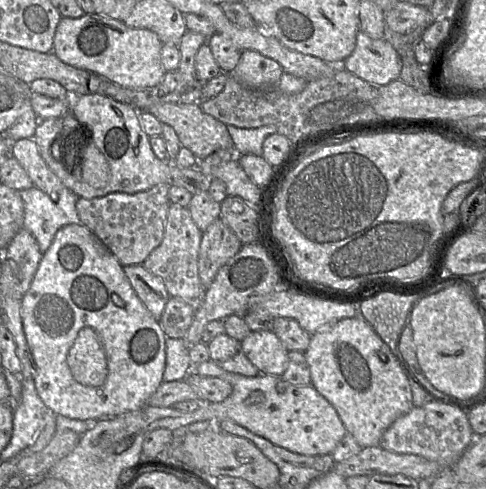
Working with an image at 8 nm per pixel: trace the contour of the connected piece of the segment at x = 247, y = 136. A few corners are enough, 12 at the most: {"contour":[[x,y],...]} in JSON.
{"contour":[[226,125],[237,156],[263,155],[274,125],[238,128]]}

